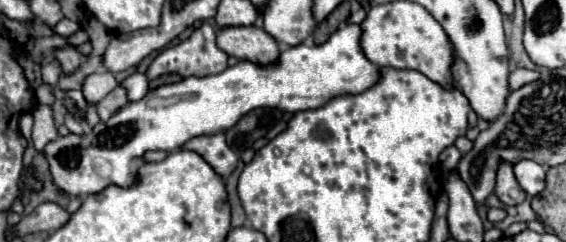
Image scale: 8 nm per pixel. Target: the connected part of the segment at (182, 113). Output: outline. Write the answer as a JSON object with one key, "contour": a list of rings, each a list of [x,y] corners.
{"contour":[[[344,24],[340,26],[324,44],[300,44],[294,48],[286,48],[280,54],[278,64],[274,66],[256,66],[252,62],[238,62],[232,68],[226,68],[220,74],[212,76],[188,76],[174,84],[164,84],[150,90],[140,102],[128,102],[118,112],[114,112],[106,122],[98,122],[96,126],[88,128],[86,134],[66,134],[58,136],[56,140],[48,142],[44,148],[44,156],[48,160],[50,176],[54,186],[68,194],[70,198],[84,198],[88,194],[98,194],[108,186],[132,188],[138,182],[138,172],[134,168],[136,160],[142,160],[146,152],[172,152],[182,148],[188,140],[196,136],[212,136],[232,128],[244,114],[254,108],[280,108],[286,112],[300,112],[310,108],[320,108],[332,98],[346,96],[346,94],[360,94],[378,82],[378,66],[366,60],[360,48],[360,26],[358,24]]]}

